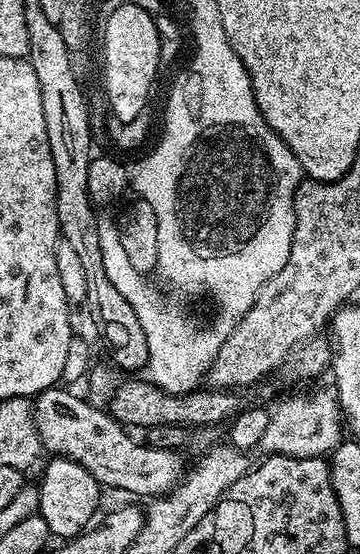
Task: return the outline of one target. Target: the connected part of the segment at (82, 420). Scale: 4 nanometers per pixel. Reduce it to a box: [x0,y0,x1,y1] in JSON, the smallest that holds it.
[33,386,185,498]

